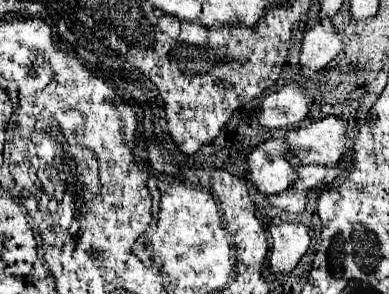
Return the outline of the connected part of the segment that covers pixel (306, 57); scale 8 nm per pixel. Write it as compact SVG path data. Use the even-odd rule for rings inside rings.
M316 23L302 41L300 69L304 77L326 67L344 49L342 33L332 23Z

